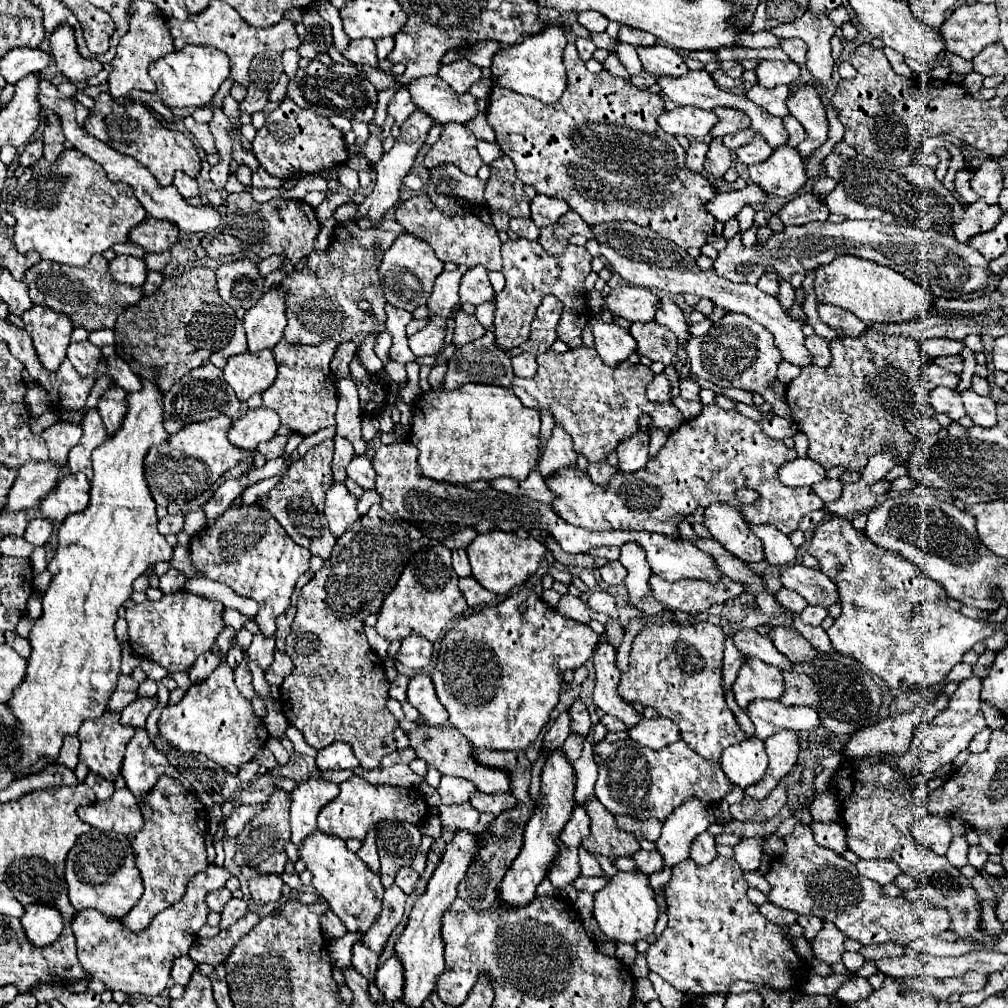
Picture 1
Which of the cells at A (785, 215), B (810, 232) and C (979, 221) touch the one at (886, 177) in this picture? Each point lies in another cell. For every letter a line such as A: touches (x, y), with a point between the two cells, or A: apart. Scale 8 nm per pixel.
A: touches (827, 206)
B: touches (886, 223)
C: touches (958, 220)

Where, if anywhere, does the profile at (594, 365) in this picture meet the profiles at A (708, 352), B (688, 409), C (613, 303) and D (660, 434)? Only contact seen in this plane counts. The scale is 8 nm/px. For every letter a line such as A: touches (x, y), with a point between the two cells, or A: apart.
A: apart
B: touches (678, 411)
C: apart
D: touches (663, 427)

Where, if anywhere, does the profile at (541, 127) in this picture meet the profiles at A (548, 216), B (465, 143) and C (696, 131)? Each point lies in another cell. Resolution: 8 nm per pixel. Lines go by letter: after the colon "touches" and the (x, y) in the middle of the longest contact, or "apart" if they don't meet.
A: touches (555, 197)
B: apart
C: touches (662, 128)

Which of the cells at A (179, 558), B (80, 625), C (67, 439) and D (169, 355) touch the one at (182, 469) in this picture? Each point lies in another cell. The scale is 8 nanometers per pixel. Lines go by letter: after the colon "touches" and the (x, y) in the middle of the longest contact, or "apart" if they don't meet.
A: apart
B: touches (143, 469)
C: apart
D: apart

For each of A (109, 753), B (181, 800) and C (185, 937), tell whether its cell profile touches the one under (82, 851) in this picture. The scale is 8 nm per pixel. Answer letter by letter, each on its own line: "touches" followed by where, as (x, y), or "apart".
A: apart
B: touches (139, 874)
C: touches (99, 912)

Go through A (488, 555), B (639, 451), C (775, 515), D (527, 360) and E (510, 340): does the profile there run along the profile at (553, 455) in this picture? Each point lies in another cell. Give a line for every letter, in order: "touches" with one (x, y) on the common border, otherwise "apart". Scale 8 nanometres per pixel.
A: apart
B: apart
C: touches (560, 470)
D: apart
E: apart

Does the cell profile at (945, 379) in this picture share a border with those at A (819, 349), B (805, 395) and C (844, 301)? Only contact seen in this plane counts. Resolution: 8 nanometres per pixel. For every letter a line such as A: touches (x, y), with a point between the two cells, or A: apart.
A: apart
B: touches (921, 369)
C: apart

